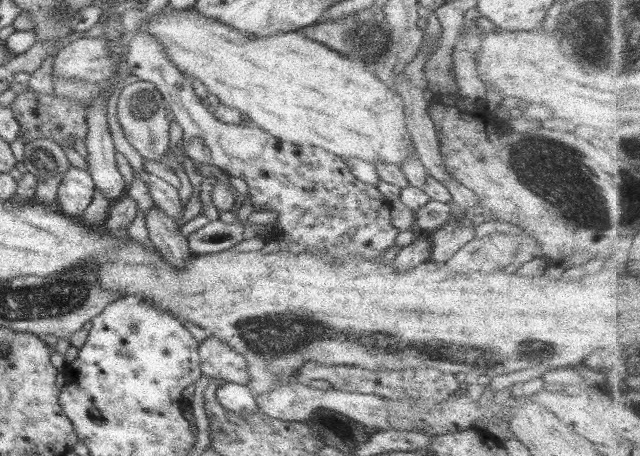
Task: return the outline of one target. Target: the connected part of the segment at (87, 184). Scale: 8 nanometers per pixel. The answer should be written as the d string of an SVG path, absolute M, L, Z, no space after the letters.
M71 165L57 188L57 208L69 218L83 216L83 212L91 205L95 192L96 186L89 172Z

